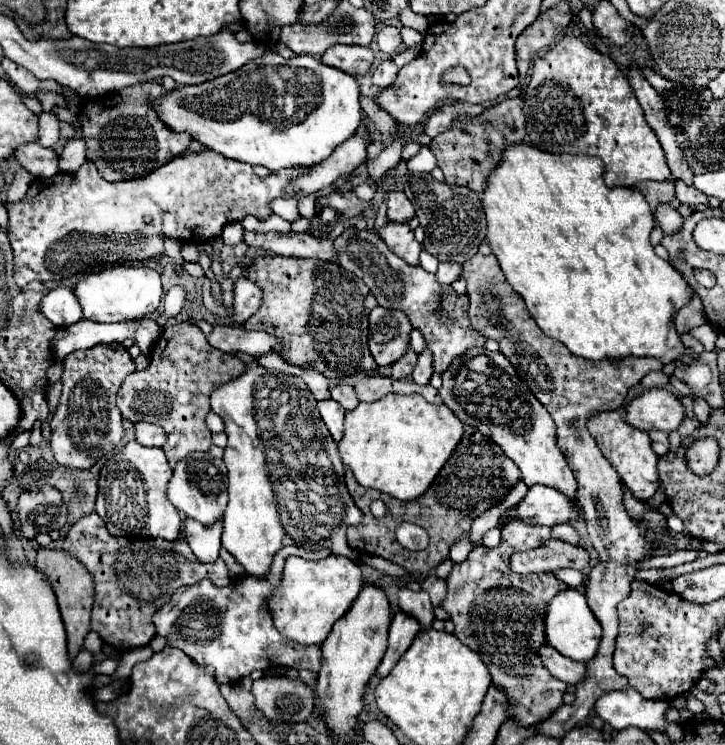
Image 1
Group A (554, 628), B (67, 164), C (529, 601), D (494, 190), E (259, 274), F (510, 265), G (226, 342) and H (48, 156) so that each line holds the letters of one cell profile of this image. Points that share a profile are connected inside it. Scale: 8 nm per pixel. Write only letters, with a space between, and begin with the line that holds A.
A
B
C
D F
E
G
H

